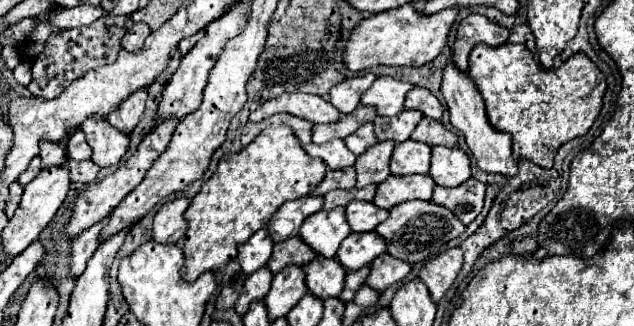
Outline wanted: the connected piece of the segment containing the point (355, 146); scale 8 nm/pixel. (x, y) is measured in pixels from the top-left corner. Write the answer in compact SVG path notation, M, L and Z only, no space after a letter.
M368 122L364 126L360 126L354 134L350 134L348 138L344 138L346 146L350 152L354 152L356 156L360 156L362 152L366 152L370 146L374 146L378 140L374 136L374 124Z

